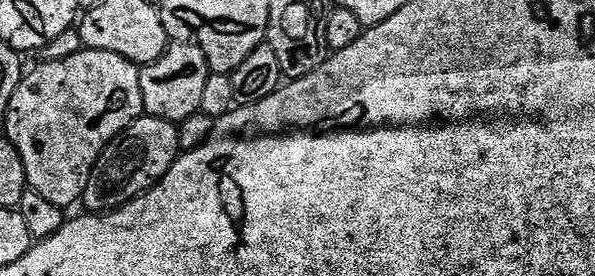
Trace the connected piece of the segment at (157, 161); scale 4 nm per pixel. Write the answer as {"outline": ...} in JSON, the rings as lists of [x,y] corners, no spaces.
{"outline":[[[147,116],[131,122],[94,164],[82,199],[83,209],[94,214],[107,214],[158,185],[181,153],[176,128],[175,122]]]}

